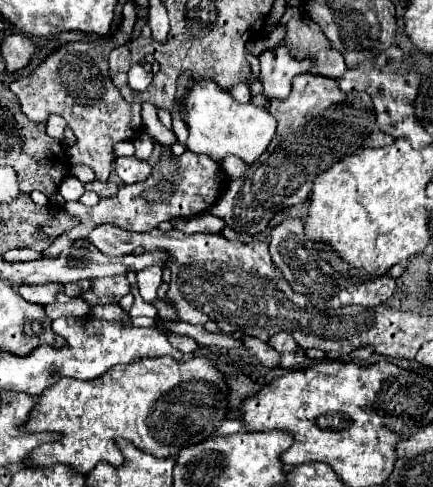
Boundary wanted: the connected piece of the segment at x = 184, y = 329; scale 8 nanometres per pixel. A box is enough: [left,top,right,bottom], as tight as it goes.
[158,319,242,349]

